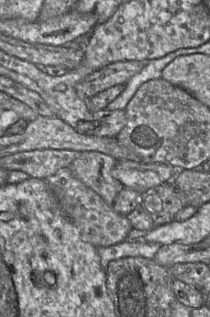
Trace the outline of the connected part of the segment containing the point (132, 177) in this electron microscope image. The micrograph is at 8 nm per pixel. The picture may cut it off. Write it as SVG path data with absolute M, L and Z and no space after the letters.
M121 159L115 166L113 176L123 187L142 194L153 187L169 183L180 170L185 169L163 163L142 163Z

